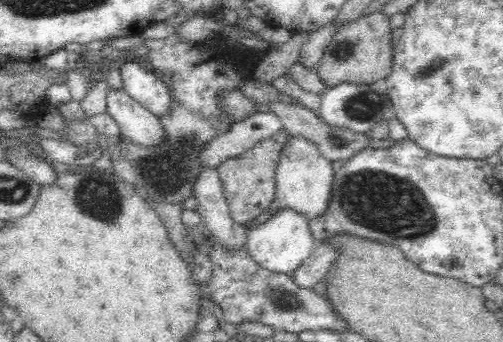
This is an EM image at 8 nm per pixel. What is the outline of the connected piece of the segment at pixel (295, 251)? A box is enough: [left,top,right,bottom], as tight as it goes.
[246,208,315,275]

